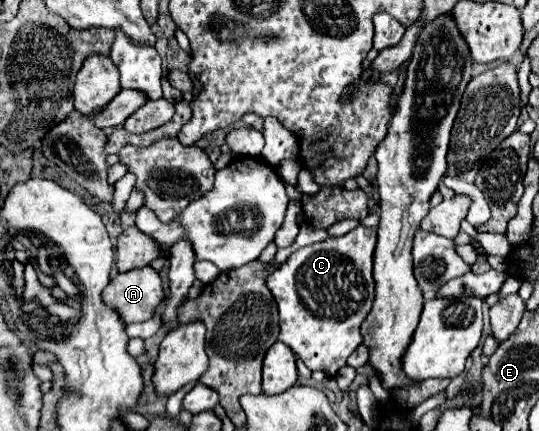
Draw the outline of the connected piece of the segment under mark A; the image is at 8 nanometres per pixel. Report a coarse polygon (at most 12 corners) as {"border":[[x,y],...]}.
{"border":[[152,267],[118,273],[104,291],[124,325],[148,321],[162,295]]}

